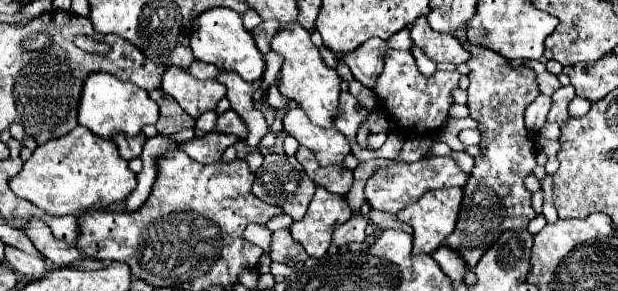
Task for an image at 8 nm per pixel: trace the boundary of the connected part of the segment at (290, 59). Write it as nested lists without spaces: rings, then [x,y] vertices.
[[[294,23],[292,27],[282,29],[274,35],[272,51],[284,55],[284,65],[282,65],[282,71],[280,71],[282,77],[280,77],[280,83],[278,83],[280,93],[286,99],[296,101],[306,111],[306,115],[312,119],[314,125],[324,127],[324,129],[332,127],[332,121],[336,119],[338,109],[340,109],[338,97],[340,97],[342,79],[338,77],[338,73],[332,67],[326,67],[318,47],[310,41],[310,33],[302,25]]]

